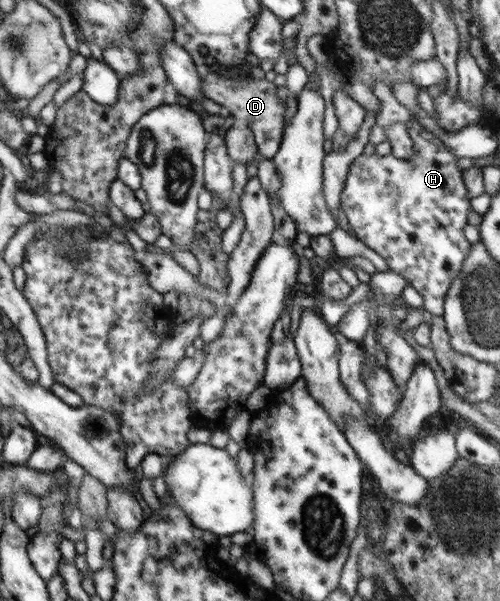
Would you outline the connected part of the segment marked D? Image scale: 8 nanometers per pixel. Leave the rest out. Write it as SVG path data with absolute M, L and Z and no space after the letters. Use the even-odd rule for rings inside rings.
M204 69L200 71L199 81L201 81L200 87L205 97L228 108L228 115L232 115L238 124L250 127L260 154L272 160L280 148L285 130L286 103L277 97L278 86L265 79L256 81L249 77L242 80L225 78Z

